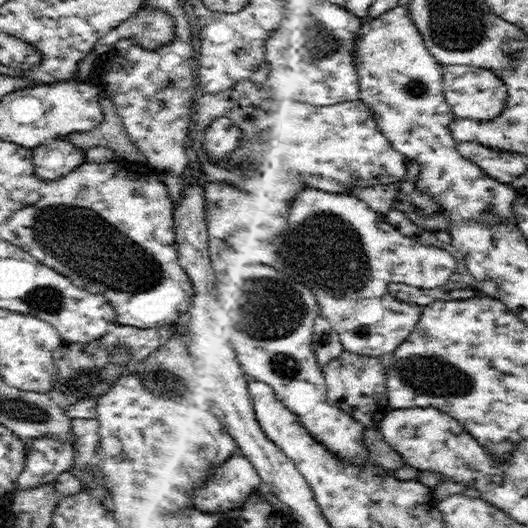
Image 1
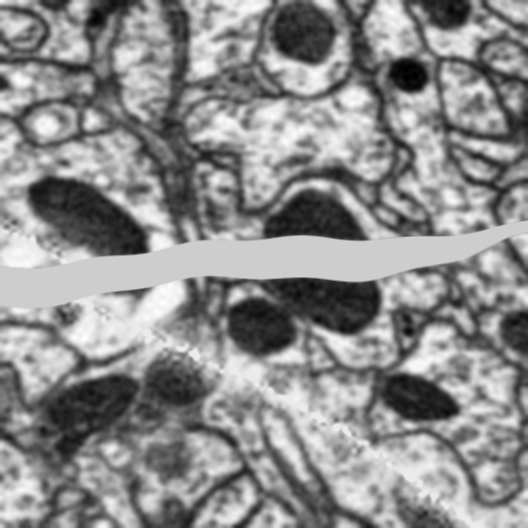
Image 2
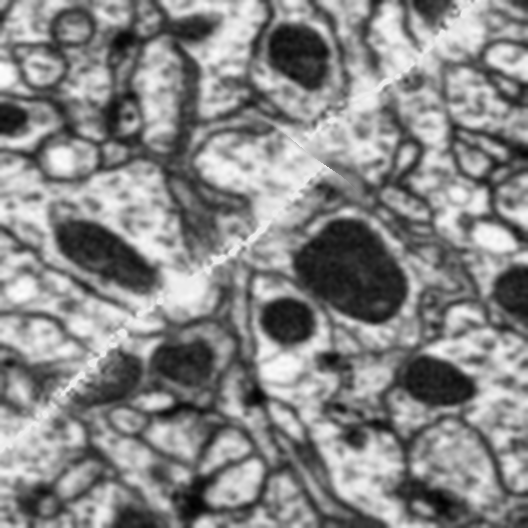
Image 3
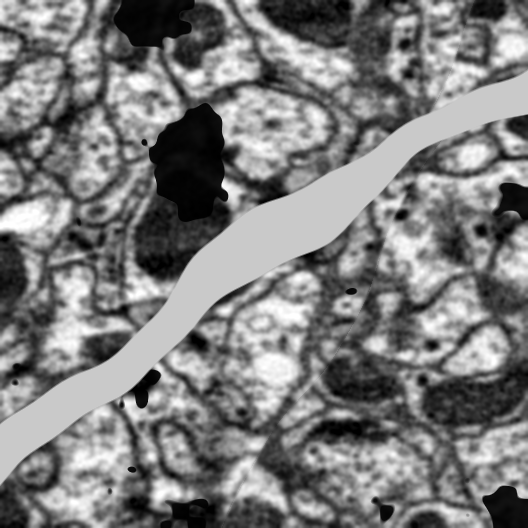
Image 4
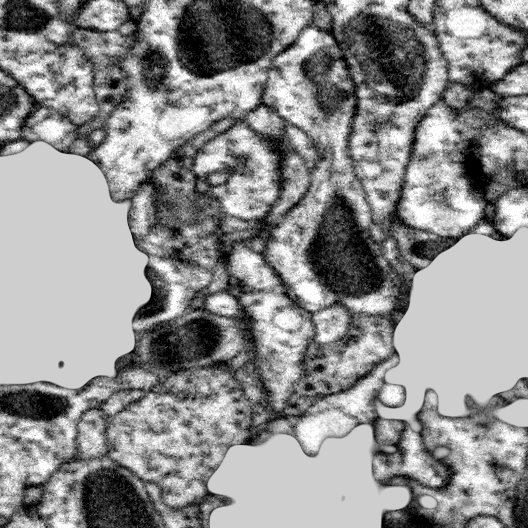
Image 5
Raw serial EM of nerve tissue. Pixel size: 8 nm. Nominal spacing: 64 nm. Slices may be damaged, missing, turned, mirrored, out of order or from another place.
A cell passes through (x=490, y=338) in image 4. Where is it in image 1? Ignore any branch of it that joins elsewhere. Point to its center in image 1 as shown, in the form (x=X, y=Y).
(x=25, y=345)

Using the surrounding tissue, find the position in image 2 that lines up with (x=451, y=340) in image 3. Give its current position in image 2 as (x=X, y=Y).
(x=427, y=357)

